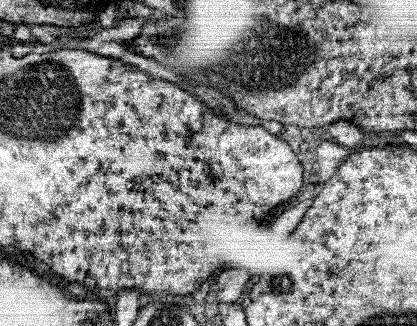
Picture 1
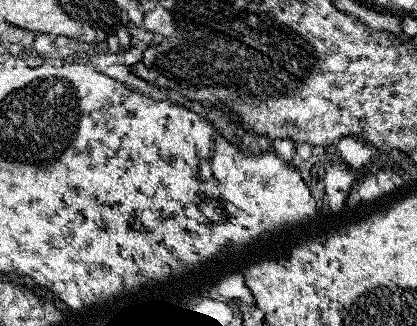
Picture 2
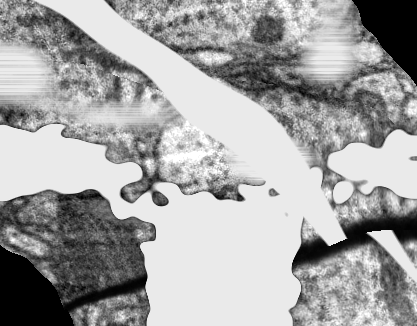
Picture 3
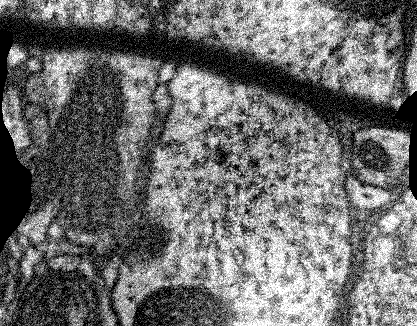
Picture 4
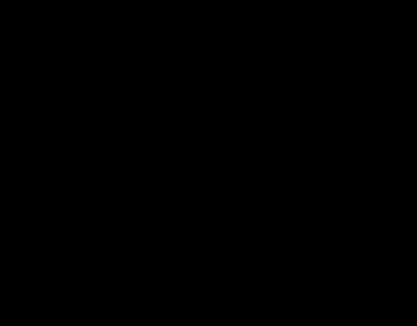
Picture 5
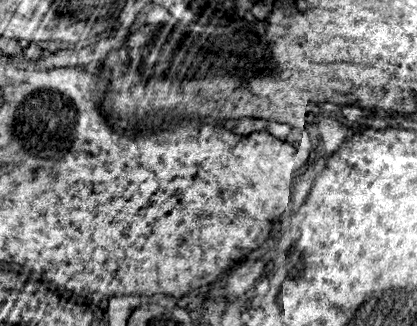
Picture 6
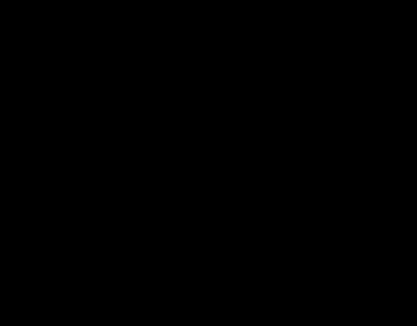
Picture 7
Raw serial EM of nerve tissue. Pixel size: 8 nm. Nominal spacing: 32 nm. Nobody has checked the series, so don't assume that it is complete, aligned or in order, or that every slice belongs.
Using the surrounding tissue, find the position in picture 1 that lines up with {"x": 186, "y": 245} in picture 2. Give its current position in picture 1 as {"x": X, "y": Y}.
{"x": 176, "y": 202}

